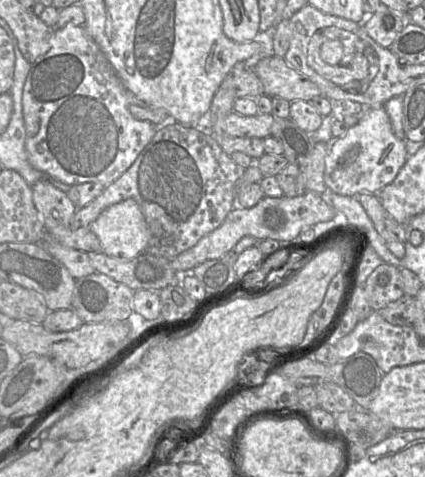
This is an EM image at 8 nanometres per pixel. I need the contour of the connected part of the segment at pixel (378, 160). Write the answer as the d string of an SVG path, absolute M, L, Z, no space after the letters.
M383 106L364 109L358 123L349 127L347 133L334 139L325 157L324 182L329 193L343 196L359 196L363 193L378 194L385 186L393 182L408 158L407 146L393 132L390 119Z

